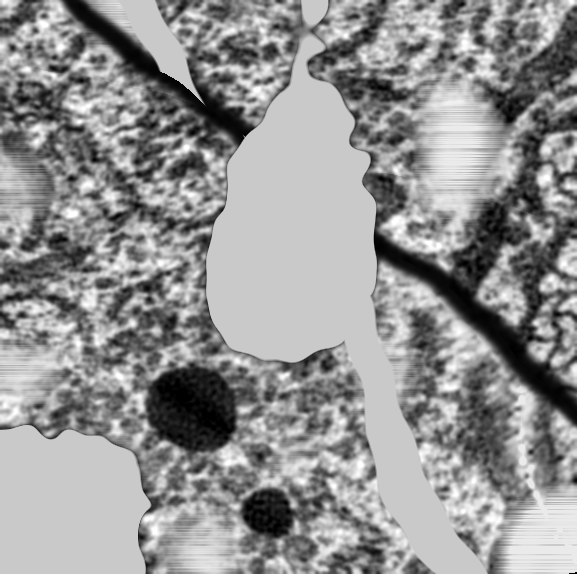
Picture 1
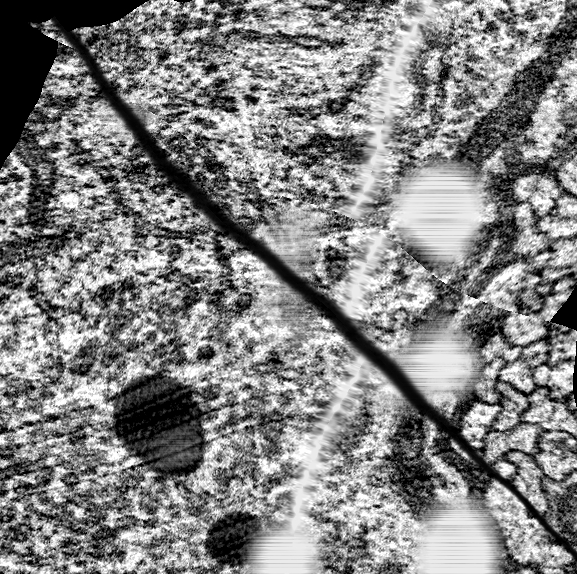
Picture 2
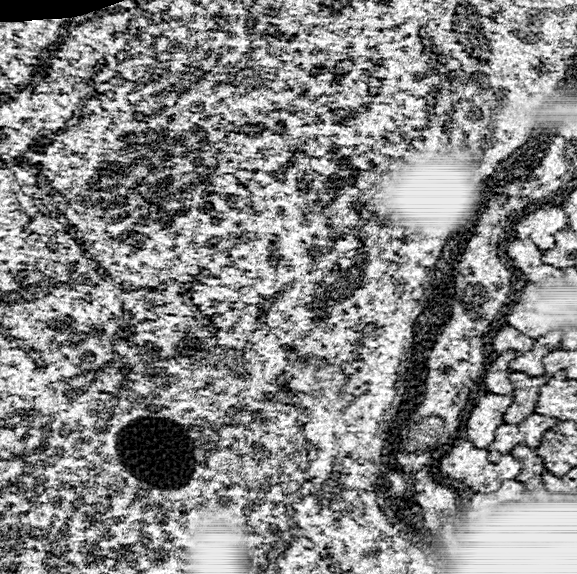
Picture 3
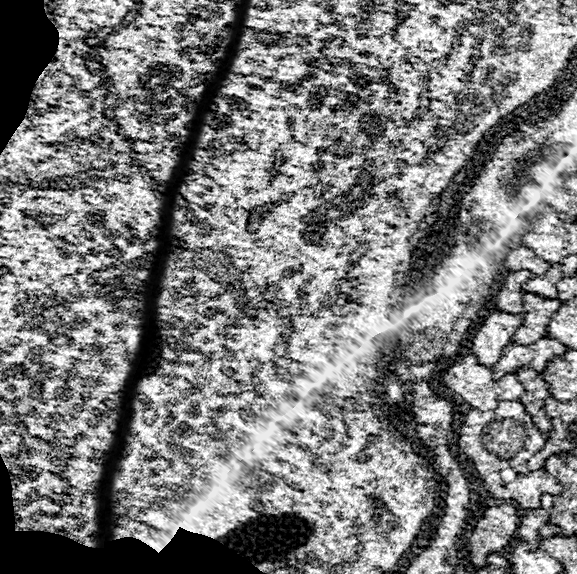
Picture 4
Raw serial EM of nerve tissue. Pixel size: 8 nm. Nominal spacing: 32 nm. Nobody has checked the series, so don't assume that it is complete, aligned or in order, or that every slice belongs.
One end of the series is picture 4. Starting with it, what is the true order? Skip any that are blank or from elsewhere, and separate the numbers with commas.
4, 3, 1, 2

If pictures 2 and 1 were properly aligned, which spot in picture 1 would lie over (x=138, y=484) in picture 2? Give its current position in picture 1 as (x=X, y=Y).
(x=163, y=466)

